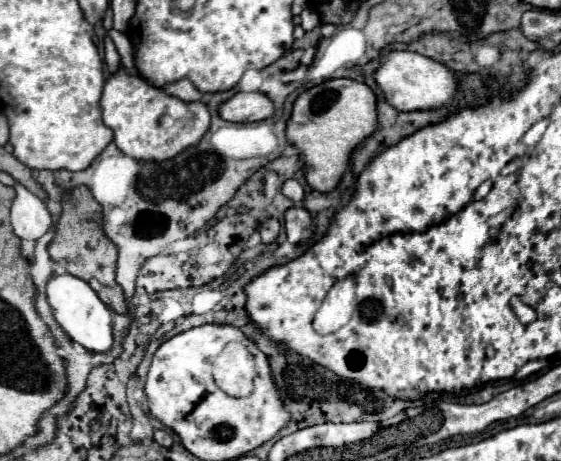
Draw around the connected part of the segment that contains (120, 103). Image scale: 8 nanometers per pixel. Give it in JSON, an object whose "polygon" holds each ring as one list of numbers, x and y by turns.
{"polygon":[[122,67,110,75,102,91,104,123,114,131,116,147,136,161,168,161,190,147,198,147,210,127,206,103,184,103,176,97,166,97,162,89,152,87,140,77,130,77]]}

